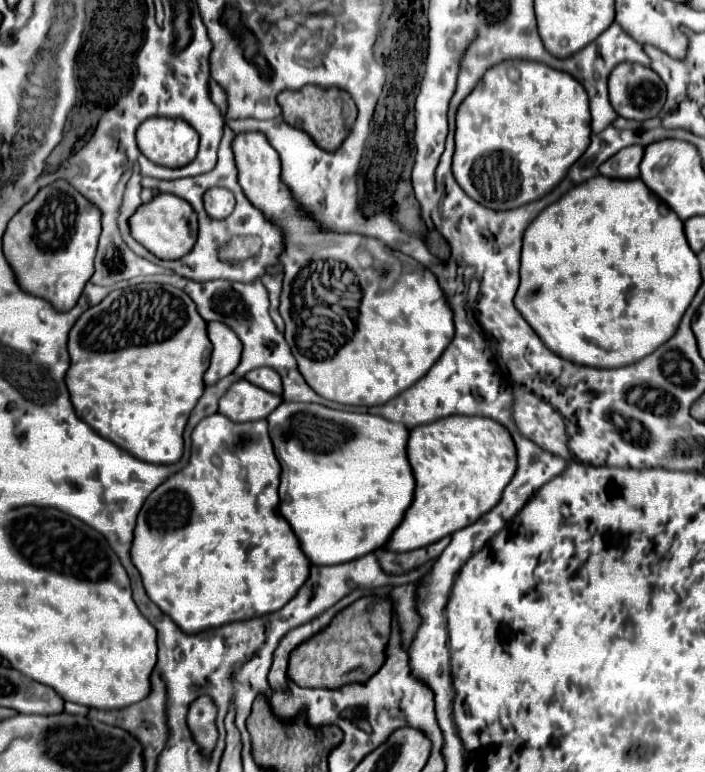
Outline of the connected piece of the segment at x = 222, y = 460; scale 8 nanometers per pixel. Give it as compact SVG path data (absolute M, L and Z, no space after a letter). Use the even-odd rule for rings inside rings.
M213 414L203 418L191 436L191 458L189 464L169 476L161 486L157 486L145 500L143 508L139 510L137 516L137 524L133 530L133 542L131 542L131 562L133 566L139 570L145 592L149 596L149 600L153 604L159 606L159 610L163 614L167 614L185 634L197 634L209 628L219 628L231 622L239 622L239 620L249 620L249 618L257 618L257 616L265 616L271 612L281 610L301 588L301 584L307 580L309 576L309 560L303 554L297 536L293 534L289 522L281 516L277 504L279 504L279 496L277 496L277 488L279 488L279 474L281 474L281 466L275 458L273 452L273 444L269 440L267 434L267 422L265 420L257 420L257 422L245 422L245 424L233 424L229 418L221 416L221 414Z

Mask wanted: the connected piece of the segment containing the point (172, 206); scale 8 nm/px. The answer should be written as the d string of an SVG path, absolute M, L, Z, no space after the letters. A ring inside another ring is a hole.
M161 192L151 202L141 204L135 214L129 218L129 230L131 236L143 244L149 252L153 252L161 260L173 260L183 258L191 252L195 240L197 240L197 214L191 208L189 202L175 194Z

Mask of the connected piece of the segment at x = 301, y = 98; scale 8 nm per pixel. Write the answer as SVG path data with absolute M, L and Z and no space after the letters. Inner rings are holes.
M309 84L301 90L283 90L277 96L277 102L283 108L285 122L307 132L313 138L313 142L327 152L335 152L343 144L343 140L351 134L351 128L357 118L357 106L353 98L339 88L321 88Z

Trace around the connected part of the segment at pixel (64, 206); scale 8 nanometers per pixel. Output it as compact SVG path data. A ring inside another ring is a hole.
M57 182L57 188L53 186L43 188L29 204L25 204L9 220L7 232L3 236L3 254L9 266L13 268L15 280L21 290L47 300L57 312L65 312L77 304L85 284L93 274L93 258L95 258L99 234L101 234L101 212L67 182ZM63 192L73 202L63 202Z

